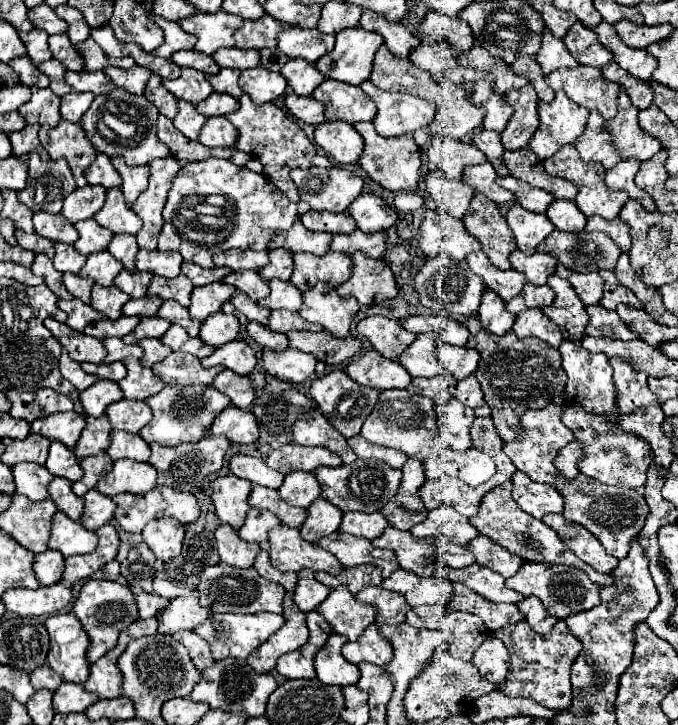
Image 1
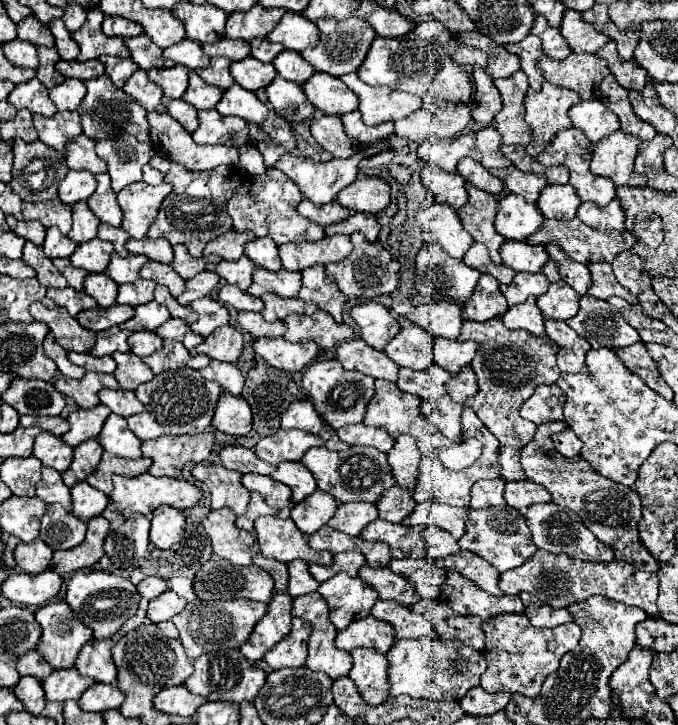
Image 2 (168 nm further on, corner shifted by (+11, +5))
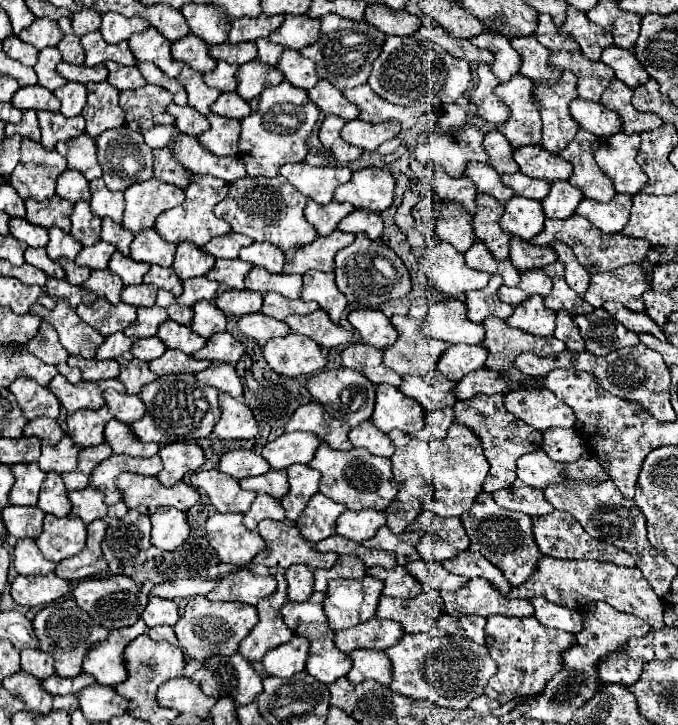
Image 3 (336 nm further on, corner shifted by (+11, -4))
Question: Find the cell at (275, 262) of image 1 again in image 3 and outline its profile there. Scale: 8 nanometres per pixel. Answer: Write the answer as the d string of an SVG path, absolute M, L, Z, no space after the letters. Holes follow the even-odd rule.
M253 242L251 246L241 248L239 258L251 262L253 266L261 266L261 268L273 272L273 274L281 274L283 272L285 256L277 246L273 246L269 242Z

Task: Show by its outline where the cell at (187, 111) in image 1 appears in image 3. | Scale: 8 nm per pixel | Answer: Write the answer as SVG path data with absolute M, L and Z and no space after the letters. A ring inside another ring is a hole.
M171 102L167 106L167 112L175 116L175 124L183 134L199 136L201 132L205 132L209 128L207 118L201 116L193 106L177 106L175 102Z

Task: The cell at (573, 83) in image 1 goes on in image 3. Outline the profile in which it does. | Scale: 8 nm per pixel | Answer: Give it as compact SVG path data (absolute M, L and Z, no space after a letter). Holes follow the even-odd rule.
M553 52L549 64L561 70L571 70L579 80L579 96L591 102L599 102L603 90L615 78L613 68L601 60L587 60L581 52Z

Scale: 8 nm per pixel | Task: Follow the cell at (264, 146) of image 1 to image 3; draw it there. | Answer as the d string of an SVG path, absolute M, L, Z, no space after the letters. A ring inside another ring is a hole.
M223 92L217 98L217 102L213 104L211 112L227 116L227 118L241 120L241 118L245 118L245 116L251 114L251 108L249 108L249 104L237 92Z

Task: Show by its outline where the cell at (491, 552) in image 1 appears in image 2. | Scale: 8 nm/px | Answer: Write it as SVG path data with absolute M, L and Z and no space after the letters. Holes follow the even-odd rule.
M487 507L479 511L467 511L467 531L459 539L459 547L465 551L471 551L475 555L481 555L487 559L497 571L505 573L509 569L515 569L523 565L535 551L537 547L533 545L529 527L525 525L525 517L511 507Z

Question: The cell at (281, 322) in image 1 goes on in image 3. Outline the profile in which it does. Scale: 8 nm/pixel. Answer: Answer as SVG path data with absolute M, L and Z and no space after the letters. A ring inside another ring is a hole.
M267 292L265 294L265 300L263 300L263 308L261 312L271 316L271 318L277 318L277 320L285 320L289 314L309 314L313 310L317 310L319 306L313 304L313 302L305 302L301 298L297 300L289 300L281 294L275 294L275 292Z

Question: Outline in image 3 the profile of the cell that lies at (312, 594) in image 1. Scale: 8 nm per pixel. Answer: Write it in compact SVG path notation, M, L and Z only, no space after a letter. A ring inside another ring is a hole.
M293 564L287 568L285 578L289 582L289 600L305 602L313 594L313 574L305 564Z

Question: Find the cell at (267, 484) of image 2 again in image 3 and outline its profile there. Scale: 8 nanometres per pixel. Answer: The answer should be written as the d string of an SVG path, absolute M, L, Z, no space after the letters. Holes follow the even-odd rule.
M269 470L255 478L241 478L239 484L243 490L253 490L257 494L269 494L277 500L281 500L289 492L285 470Z

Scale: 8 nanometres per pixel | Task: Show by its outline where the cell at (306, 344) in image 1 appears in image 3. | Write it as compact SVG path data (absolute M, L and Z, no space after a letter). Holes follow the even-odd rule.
M315 310L305 316L293 314L293 316L287 316L285 322L289 324L293 332L313 338L321 348L333 348L339 344L347 344L353 336L341 324L333 324L325 310Z

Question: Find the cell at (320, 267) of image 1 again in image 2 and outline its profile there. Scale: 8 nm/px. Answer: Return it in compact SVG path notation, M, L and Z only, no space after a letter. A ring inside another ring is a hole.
M333 235L315 243L285 243L279 247L279 257L287 271L303 271L311 265L337 263L349 257L349 251L353 251L349 235Z

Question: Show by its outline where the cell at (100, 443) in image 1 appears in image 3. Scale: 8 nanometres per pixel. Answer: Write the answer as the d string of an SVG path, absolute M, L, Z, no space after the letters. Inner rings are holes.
M105 406L99 410L77 410L67 416L67 434L81 448L97 446L105 440L103 428L111 418L113 414Z

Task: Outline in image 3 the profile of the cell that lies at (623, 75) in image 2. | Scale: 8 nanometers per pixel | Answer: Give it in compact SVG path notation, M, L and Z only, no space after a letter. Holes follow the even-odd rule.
M611 44L609 48L605 48L601 62L609 64L615 70L615 76L623 80L629 88L637 88L645 84L645 80L649 80L649 74L635 58L635 54L627 48L617 48L617 44Z

